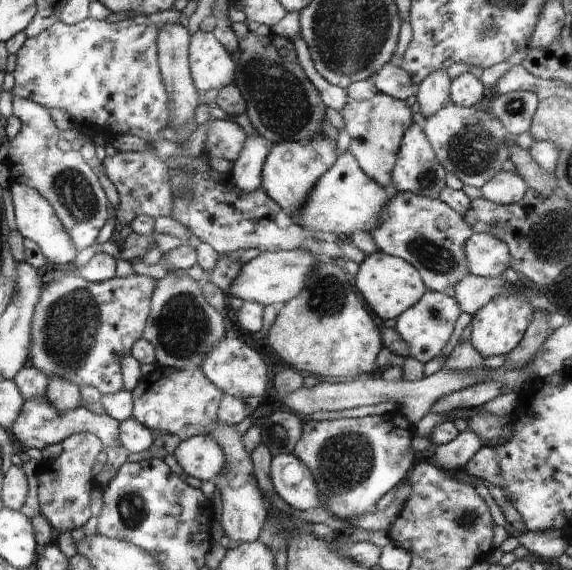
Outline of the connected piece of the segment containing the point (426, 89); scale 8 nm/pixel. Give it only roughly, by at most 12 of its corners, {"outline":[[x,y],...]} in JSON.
{"outline":[[437,70],[420,84],[415,106],[419,119],[451,102],[451,79]]}

